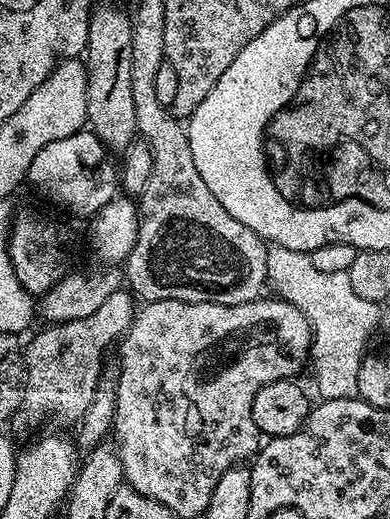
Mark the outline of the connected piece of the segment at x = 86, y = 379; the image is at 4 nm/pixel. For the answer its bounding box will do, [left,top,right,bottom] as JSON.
[21,290,137,426]

